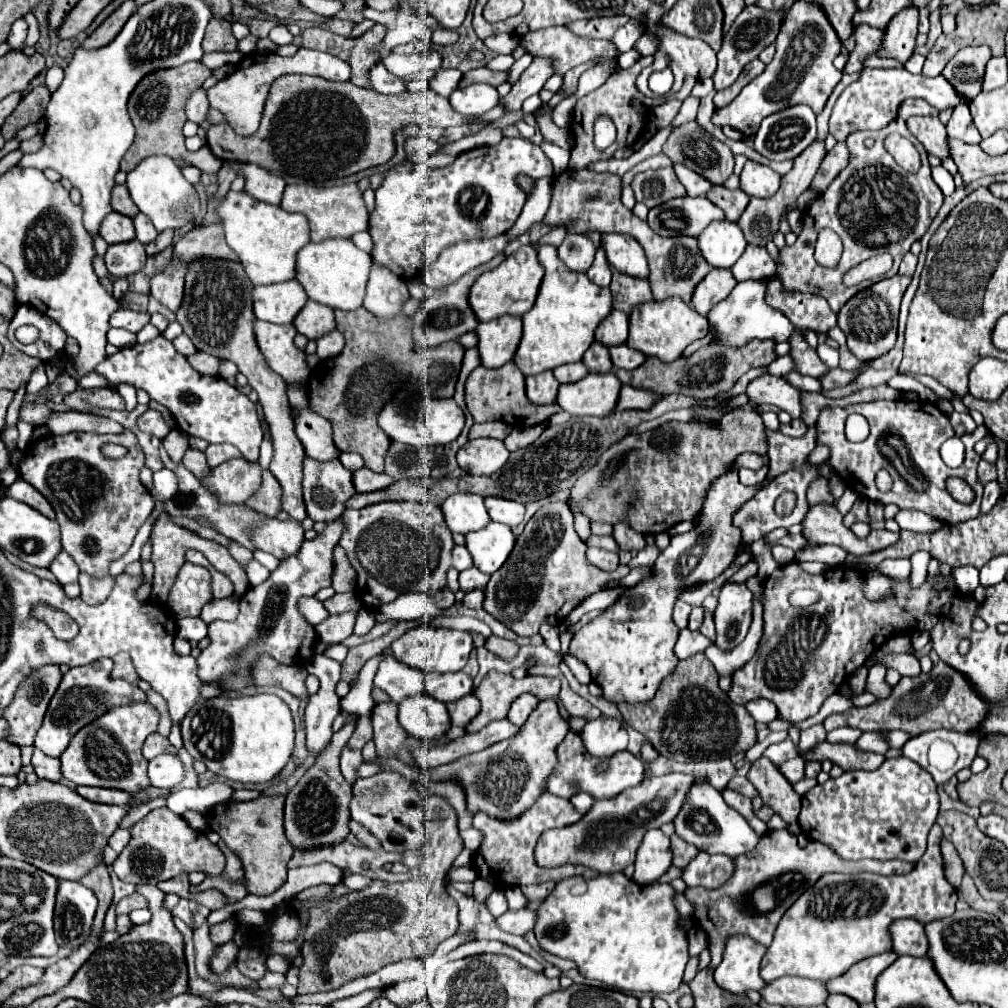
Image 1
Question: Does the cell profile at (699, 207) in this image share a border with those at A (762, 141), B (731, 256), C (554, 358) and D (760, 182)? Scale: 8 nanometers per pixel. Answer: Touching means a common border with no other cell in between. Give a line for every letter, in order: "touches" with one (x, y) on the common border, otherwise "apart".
A: apart
B: touches (708, 225)
C: apart
D: apart

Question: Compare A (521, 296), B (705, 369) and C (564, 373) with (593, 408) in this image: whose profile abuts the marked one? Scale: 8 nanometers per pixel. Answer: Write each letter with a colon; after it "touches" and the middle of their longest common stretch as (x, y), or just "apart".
A: apart
B: touches (618, 377)
C: touches (575, 381)

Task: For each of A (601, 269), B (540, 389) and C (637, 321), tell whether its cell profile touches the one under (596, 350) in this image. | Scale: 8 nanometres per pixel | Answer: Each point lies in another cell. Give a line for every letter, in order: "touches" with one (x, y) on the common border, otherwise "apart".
A: apart
B: apart
C: apart

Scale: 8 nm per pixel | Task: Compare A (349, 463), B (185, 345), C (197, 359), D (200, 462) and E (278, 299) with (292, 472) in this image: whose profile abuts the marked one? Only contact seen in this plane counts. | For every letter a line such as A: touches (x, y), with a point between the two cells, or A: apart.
A: apart
B: touches (190, 340)
C: touches (209, 354)
D: apart
E: touches (252, 304)

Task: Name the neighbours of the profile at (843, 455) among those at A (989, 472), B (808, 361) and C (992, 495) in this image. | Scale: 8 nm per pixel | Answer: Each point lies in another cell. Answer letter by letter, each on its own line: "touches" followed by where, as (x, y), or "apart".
A: touches (976, 475)
B: apart
C: touches (981, 500)

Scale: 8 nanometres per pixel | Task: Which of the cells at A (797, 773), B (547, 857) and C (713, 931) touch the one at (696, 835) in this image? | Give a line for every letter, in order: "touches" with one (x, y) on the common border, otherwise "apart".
A: apart
B: touches (684, 800)
C: touches (749, 851)

